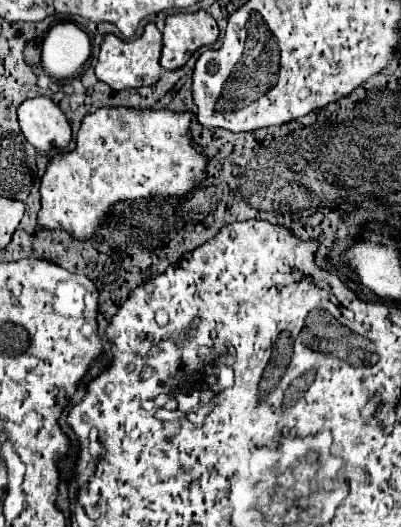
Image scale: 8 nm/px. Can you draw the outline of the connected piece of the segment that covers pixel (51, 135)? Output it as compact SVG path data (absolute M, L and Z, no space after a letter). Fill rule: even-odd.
M39 96L25 100L17 112L25 140L37 150L65 148L71 142L71 126L51 98Z

